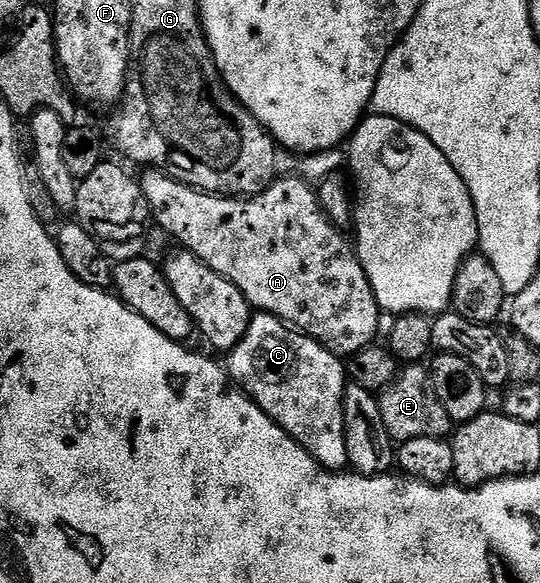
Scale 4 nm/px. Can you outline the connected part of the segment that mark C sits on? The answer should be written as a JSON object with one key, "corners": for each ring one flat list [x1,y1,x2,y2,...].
{"corners":[[257,312,252,318,246,335,227,354,226,372,243,392,252,398,261,411,278,427,288,432,308,454,324,469,344,471,349,468,346,449,346,423,344,422,344,389,350,384,346,365,322,343,301,333,286,321,279,321,274,315]]}

